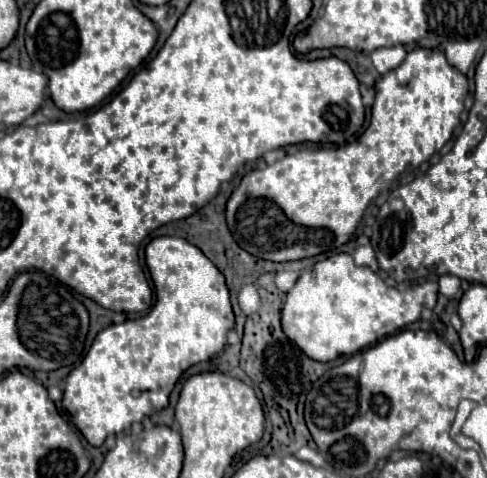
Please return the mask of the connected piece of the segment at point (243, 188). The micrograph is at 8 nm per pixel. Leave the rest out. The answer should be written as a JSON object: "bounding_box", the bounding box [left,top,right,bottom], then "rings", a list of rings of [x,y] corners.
{"bounding_box":[226,49,468,261],"rings":[[[412,49],[406,59],[376,81],[376,99],[366,131],[351,143],[327,146],[321,143],[288,145],[262,156],[258,165],[242,177],[226,203],[226,223],[236,243],[254,257],[268,261],[296,261],[336,249],[356,233],[366,207],[382,189],[390,189],[406,169],[428,161],[452,137],[464,111],[468,81],[436,49]]]}

